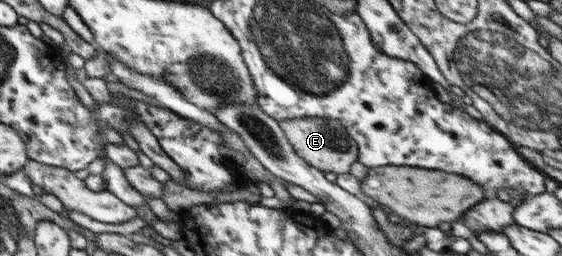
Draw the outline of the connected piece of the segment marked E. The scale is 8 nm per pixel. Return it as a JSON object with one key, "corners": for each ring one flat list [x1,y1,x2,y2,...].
{"corners":[[327,117,293,118,281,120,279,125,294,152,307,164,323,173,333,172,337,175,349,173,351,165,358,161,357,143,345,132,339,120,329,120]]}

